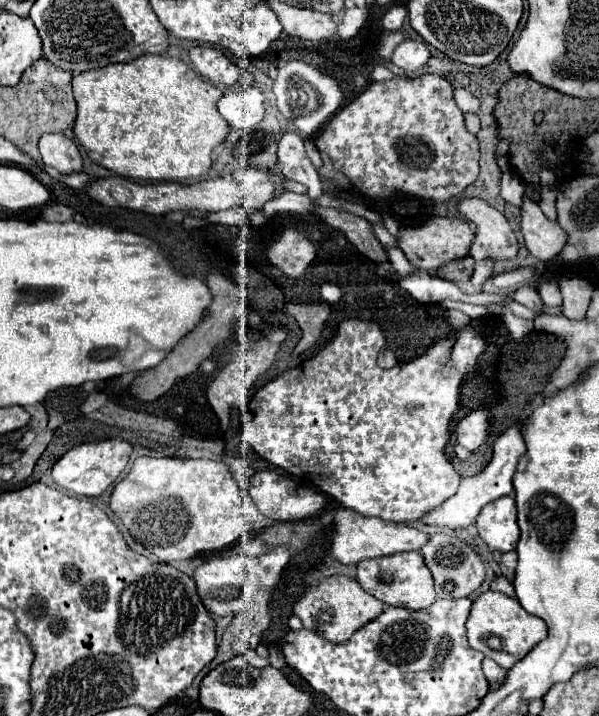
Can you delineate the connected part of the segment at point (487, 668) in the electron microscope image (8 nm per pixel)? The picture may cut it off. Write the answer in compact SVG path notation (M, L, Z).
M489 658L483 660L483 672L485 672L485 678L487 678L489 682L495 682L495 680L503 682L505 676L507 676L507 670L503 670L497 662L493 662L493 660L489 660Z

